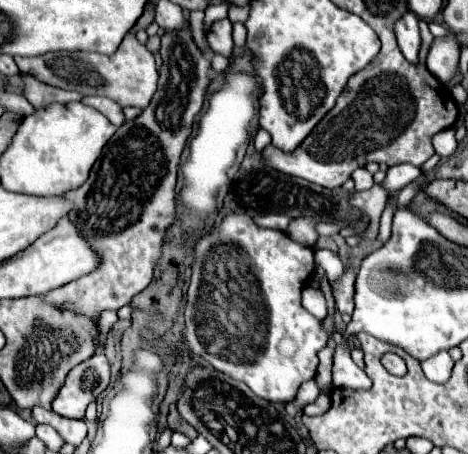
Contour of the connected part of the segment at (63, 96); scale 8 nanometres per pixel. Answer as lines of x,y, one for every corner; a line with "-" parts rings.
26,75
26,87
22,93
36,109
44,109
52,103
70,103
70,101
82,101
82,93
76,91
66,91
66,89
58,89
52,85
46,85
38,79
34,79
32,75

